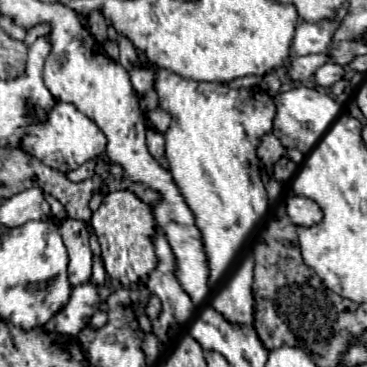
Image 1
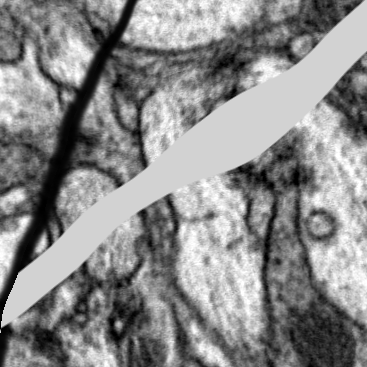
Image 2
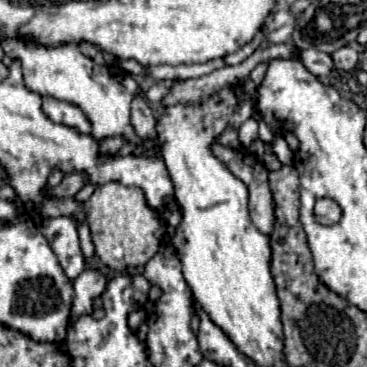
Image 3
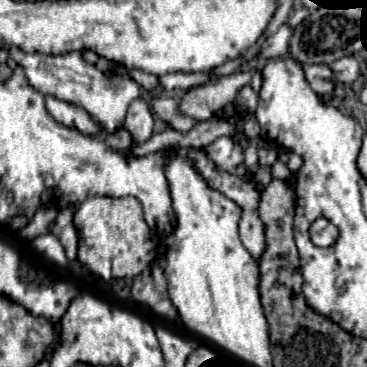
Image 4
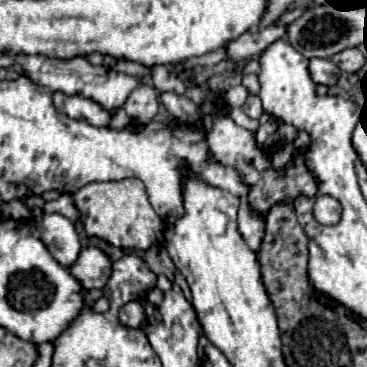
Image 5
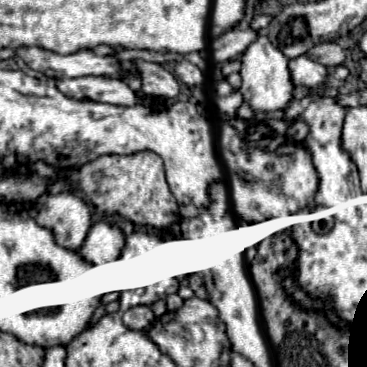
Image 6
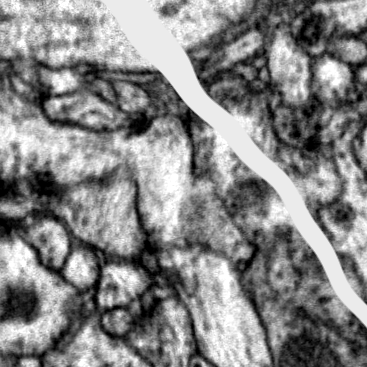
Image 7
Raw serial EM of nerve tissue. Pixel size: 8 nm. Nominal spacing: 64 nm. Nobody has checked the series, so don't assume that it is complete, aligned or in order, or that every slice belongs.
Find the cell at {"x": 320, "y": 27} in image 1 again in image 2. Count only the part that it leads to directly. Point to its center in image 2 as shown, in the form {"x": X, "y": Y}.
{"x": 283, "y": 5}

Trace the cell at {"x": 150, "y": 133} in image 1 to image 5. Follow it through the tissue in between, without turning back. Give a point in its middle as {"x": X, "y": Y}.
{"x": 142, "y": 105}

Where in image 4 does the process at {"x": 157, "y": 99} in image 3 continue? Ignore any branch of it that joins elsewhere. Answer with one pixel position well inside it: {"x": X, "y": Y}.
{"x": 167, "y": 110}

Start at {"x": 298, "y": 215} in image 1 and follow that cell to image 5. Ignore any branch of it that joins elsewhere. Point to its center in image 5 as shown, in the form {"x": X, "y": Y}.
{"x": 328, "y": 210}

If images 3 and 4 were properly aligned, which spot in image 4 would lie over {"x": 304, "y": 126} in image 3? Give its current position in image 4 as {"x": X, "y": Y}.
{"x": 301, "y": 147}

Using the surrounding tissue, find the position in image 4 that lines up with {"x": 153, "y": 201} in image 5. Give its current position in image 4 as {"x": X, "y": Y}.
{"x": 149, "y": 217}

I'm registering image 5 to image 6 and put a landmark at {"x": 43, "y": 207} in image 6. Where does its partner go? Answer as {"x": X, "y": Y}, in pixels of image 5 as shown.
{"x": 39, "y": 223}

